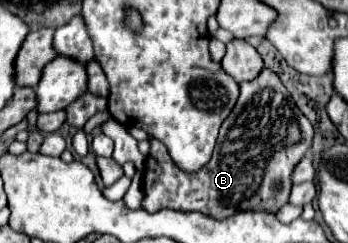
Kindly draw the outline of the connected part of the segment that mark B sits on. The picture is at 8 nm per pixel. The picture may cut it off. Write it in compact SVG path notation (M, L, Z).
M263 67L255 79L241 83L239 101L223 121L213 157L201 171L187 173L179 169L167 147L151 139L143 175L143 209L151 213L159 209L199 211L215 219L225 219L239 211L277 213L289 201L293 169L311 145L313 127L309 119L299 111L279 75Z

